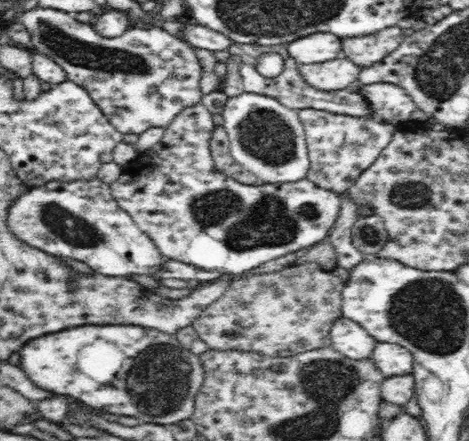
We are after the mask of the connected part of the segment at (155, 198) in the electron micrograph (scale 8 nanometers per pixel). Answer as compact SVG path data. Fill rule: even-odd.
M202 105L187 107L178 114L177 118L165 129L164 137L151 150L139 153L137 158L122 167L122 174L116 182L109 184L110 192L113 194L114 200L122 210L125 210L134 222L153 242L156 244L158 251L164 255L166 259L174 259L186 264L194 265L208 271L218 271L223 276L240 275L250 268L256 268L268 260L280 258L284 254L295 252L297 254L309 250L320 242L326 242L330 230L332 230L335 220L338 218L341 207L340 195L334 191L326 190L318 185L314 185L310 180L303 179L297 182L288 182L286 184L265 184L262 186L244 186L244 184L234 181L230 177L220 173L215 168L213 157L210 152L210 140L212 132L215 130L212 114Z

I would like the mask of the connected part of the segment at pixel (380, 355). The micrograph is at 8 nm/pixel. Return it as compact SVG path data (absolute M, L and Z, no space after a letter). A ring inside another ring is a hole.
M376 342L371 356L384 379L415 374L413 354L399 344Z

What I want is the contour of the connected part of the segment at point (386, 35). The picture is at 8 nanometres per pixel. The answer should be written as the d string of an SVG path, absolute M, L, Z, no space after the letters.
M388 27L376 34L342 38L344 58L350 59L362 68L370 68L384 56L394 52L405 36L400 27Z

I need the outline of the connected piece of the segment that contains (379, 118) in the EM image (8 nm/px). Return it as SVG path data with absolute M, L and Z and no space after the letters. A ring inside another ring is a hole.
M389 82L360 84L358 91L371 105L373 116L370 118L376 122L398 127L410 120L412 113L417 109L406 90Z

